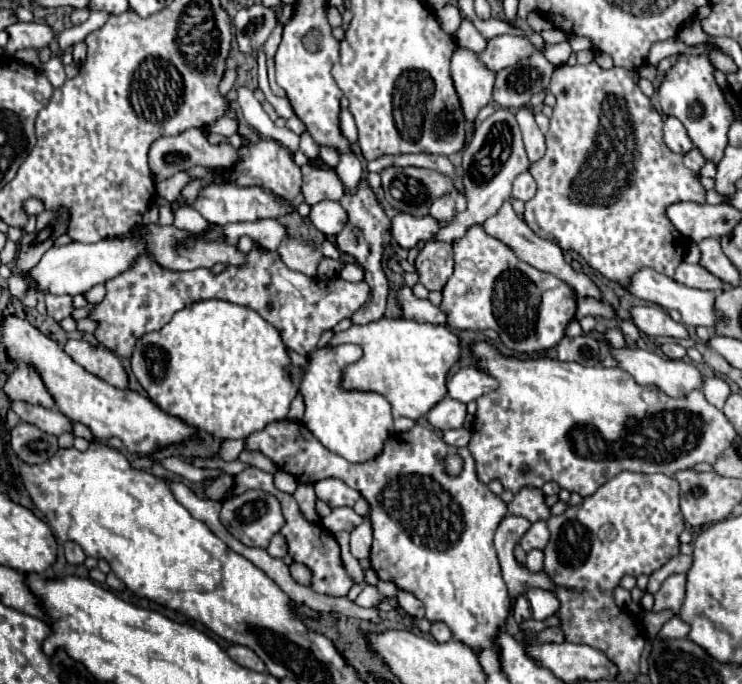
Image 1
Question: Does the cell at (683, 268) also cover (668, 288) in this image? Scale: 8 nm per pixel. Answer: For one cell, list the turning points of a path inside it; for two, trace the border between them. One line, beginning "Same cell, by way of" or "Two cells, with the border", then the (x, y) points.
Two cells, with the border (672, 278), (674, 279), (674, 281), (677, 281), (682, 285), (686, 285), (686, 287), (710, 290), (718, 293)

